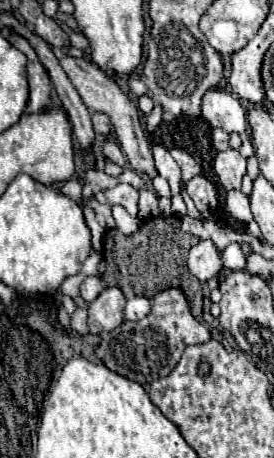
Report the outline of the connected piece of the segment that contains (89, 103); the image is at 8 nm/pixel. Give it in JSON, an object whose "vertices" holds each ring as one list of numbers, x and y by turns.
{"vertices":[[65,56,61,58,61,66,65,70,65,74,69,76,71,84,75,86,75,90,79,92,81,100,85,102,85,106,91,110,91,112,105,112,113,122,113,130,115,130,115,138,121,146,121,152,127,156,131,168,139,174,145,174,149,178,155,178,157,176,157,168,155,168,155,162,153,162,153,154,151,154,151,148,149,148,149,142,145,138,145,132,139,124,139,110,135,106,135,102,119,88,119,84,107,76,99,66,95,66,89,58,73,58,73,56]]}

